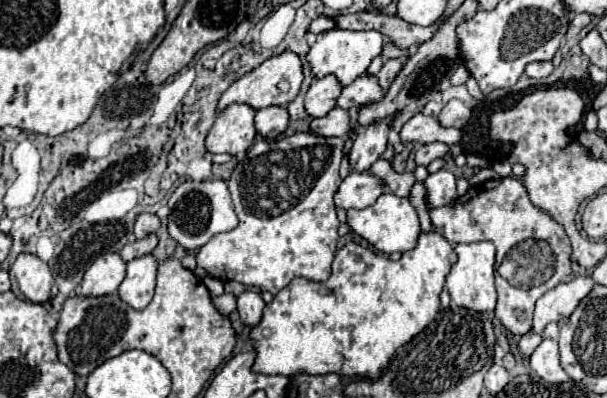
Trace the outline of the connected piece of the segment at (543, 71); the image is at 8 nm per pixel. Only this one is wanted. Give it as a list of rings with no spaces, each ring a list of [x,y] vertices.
[[[532,62],[532,64],[526,66],[524,74],[528,78],[546,78],[546,76],[552,74],[552,70],[554,70],[552,62]]]

